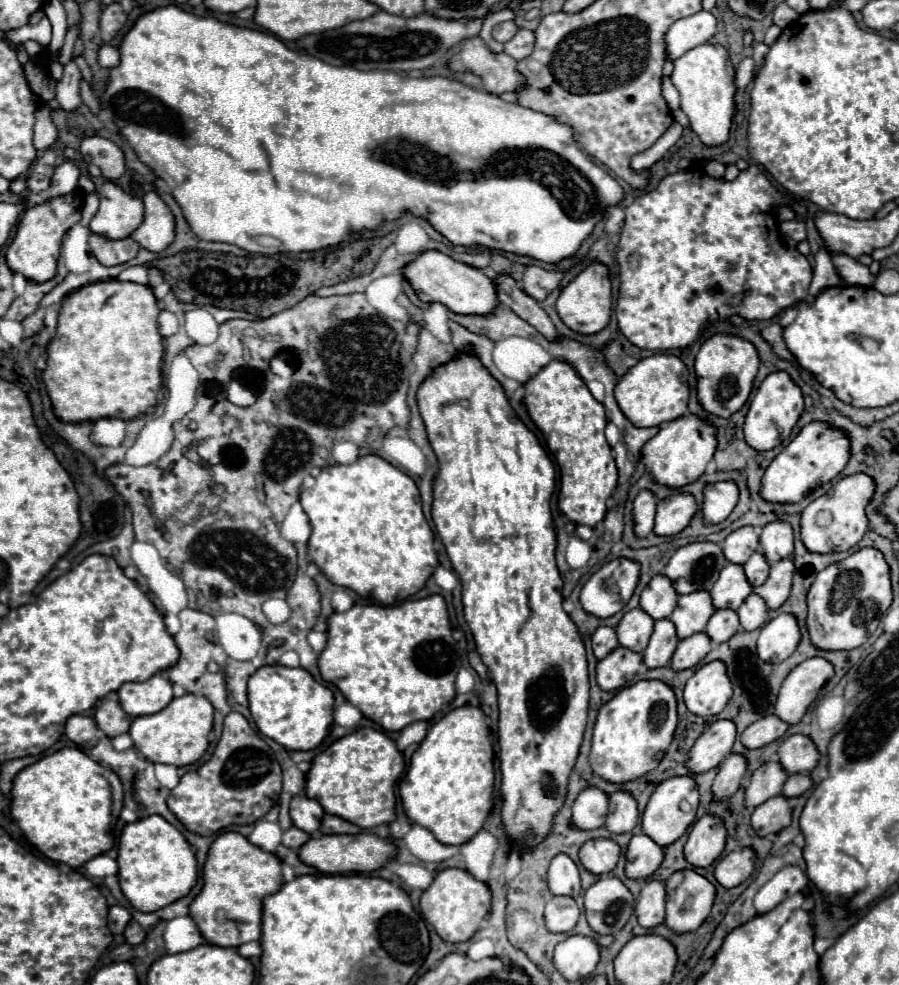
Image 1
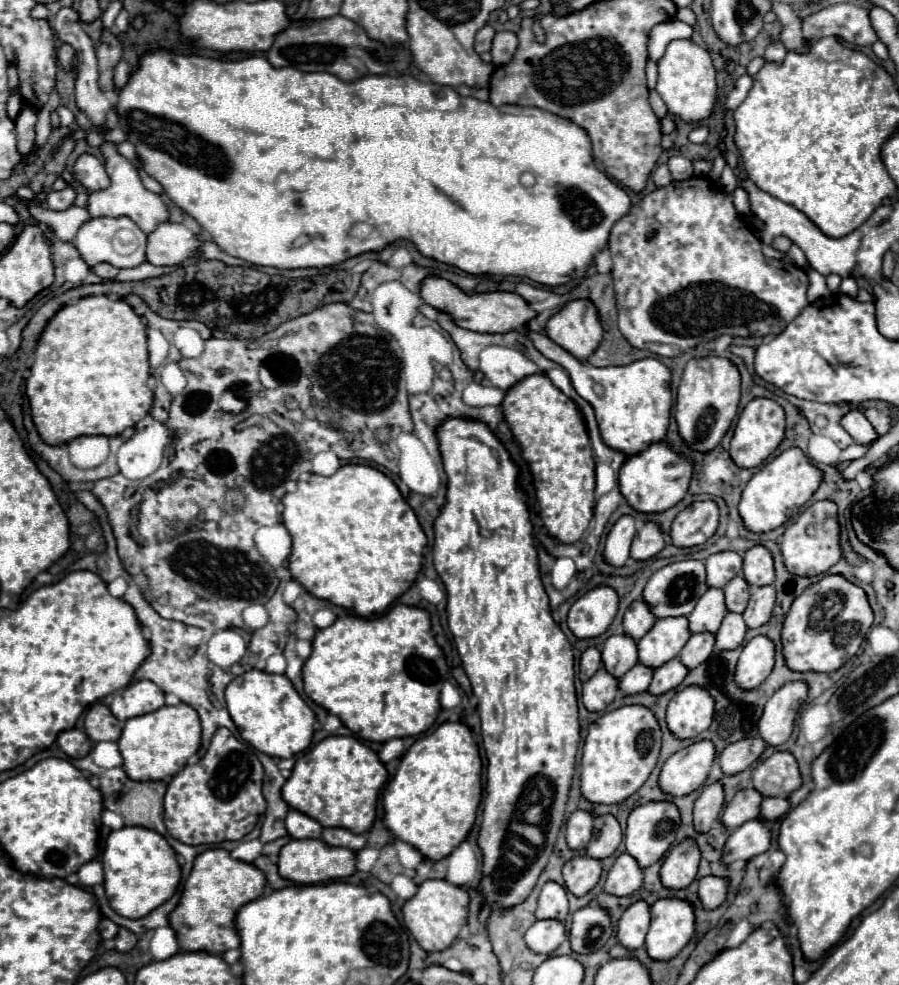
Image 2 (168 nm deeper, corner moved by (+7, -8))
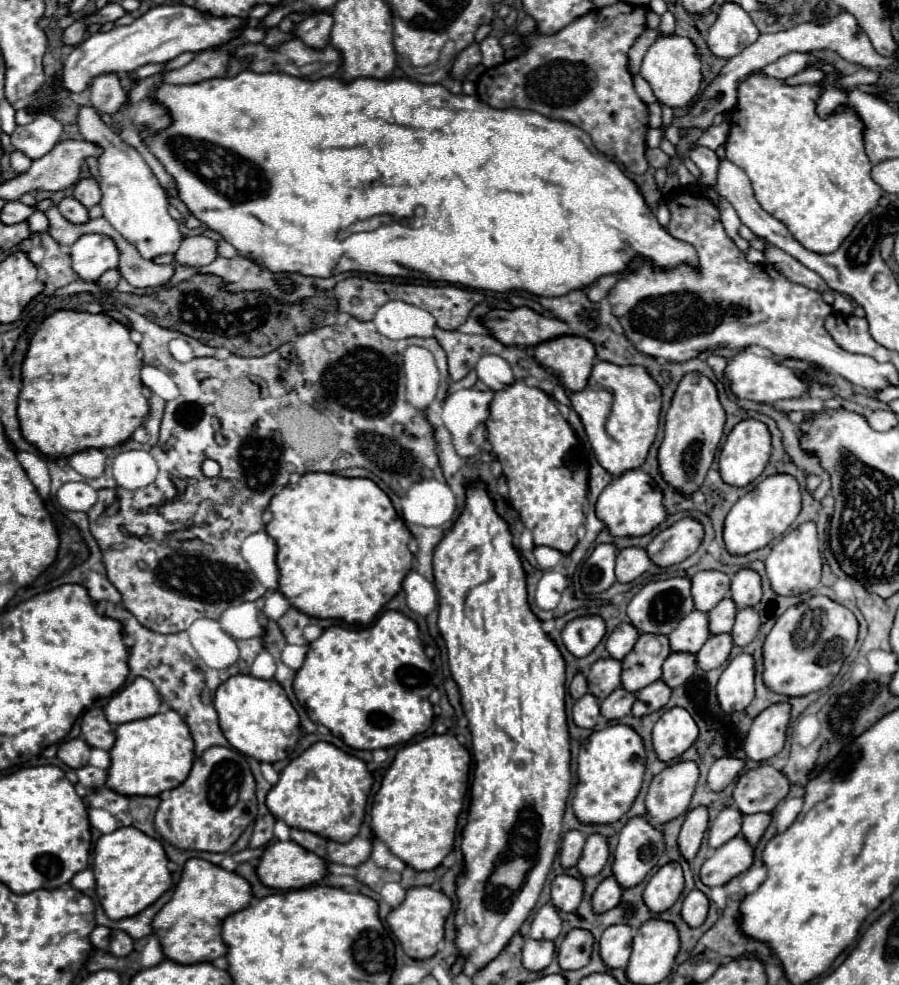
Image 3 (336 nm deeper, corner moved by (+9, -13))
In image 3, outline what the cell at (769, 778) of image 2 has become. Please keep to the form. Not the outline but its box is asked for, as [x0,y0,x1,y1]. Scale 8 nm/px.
[733,764,789,814]

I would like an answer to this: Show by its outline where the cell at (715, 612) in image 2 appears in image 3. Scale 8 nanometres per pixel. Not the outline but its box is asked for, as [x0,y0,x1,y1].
[669,610,711,654]

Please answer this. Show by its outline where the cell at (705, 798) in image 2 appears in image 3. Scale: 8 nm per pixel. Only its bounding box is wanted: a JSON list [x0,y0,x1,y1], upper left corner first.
[679,806,709,862]

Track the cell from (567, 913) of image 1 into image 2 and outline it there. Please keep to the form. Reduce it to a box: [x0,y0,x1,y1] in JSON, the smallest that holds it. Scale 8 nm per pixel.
[525,921,565,955]

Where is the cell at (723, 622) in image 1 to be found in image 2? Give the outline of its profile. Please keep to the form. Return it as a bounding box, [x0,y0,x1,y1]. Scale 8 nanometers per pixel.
[679,633,713,671]

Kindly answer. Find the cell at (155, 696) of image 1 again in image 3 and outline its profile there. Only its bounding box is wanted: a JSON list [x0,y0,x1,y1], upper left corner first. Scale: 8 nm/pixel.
[105,678,161,726]

